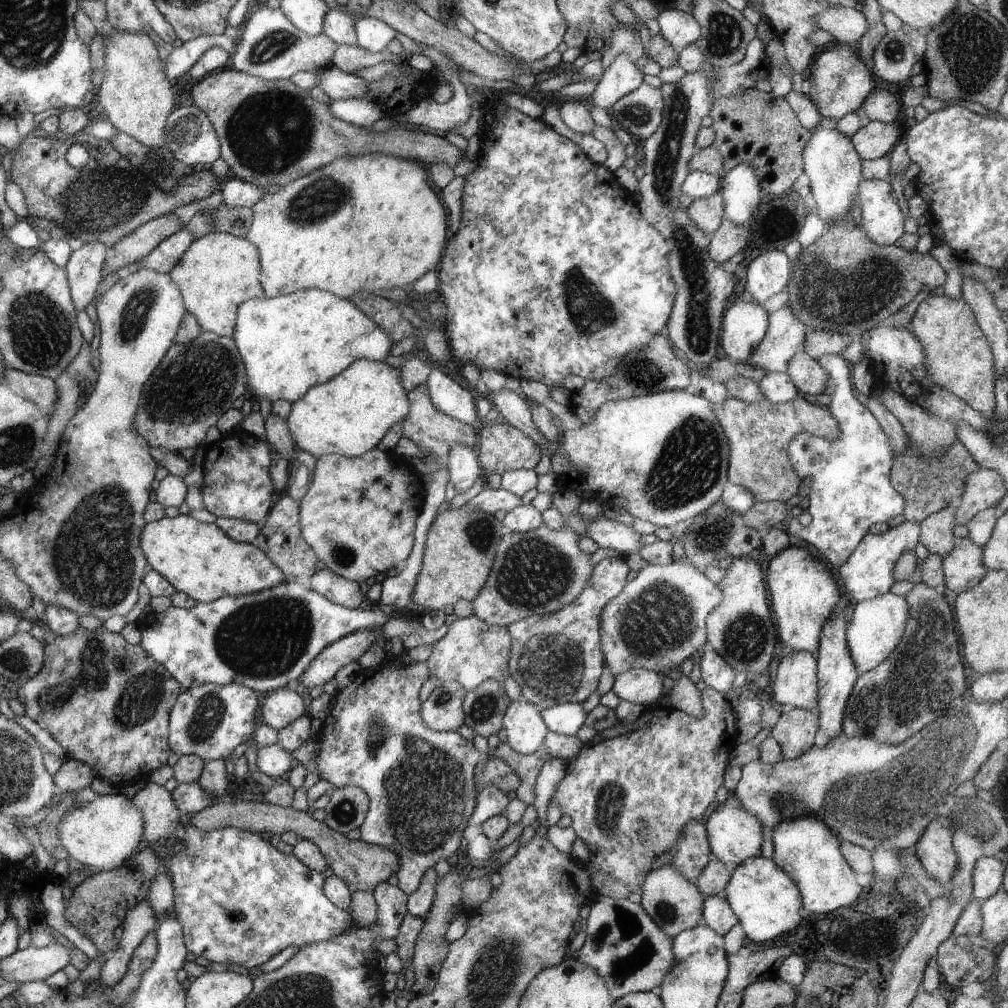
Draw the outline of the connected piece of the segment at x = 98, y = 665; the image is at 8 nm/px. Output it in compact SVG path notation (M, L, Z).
M77 628L75 634L69 634L69 636L55 636L51 644L45 644L45 662L43 662L43 668L39 674L35 674L35 678L29 678L23 686L19 686L17 694L15 694L15 700L21 702L21 706L25 708L25 716L31 718L35 724L39 724L43 730L47 730L51 734L51 738L65 750L67 758L69 760L77 760L77 762L83 762L87 764L95 778L99 780L107 780L109 784L113 784L115 788L125 788L129 786L133 780L137 782L143 782L151 776L151 772L155 772L157 768L163 768L167 766L167 756L171 752L171 746L169 746L169 712L173 712L173 706L179 698L179 688L181 684L167 672L167 668L159 662L155 662L155 658L151 658L147 654L147 650L143 650L143 646L131 646L127 644L119 634L113 634L109 632L107 628L97 628L97 630L85 630L85 628Z

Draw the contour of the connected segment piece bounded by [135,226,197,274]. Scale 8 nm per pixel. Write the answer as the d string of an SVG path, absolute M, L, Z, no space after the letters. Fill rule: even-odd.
M183 226L181 230L177 230L175 234L171 234L169 238L165 238L151 254L147 254L147 258L139 260L135 264L135 268L145 268L145 270L157 270L163 274L169 274L179 260L183 258L183 254L191 248L191 244L197 238Z

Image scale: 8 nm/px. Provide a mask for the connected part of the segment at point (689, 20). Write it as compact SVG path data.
M665 10L657 16L659 36L665 38L677 52L695 44L701 38L701 28L691 14L679 10Z

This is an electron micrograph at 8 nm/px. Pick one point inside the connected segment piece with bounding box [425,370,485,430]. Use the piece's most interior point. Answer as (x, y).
(448, 397)

